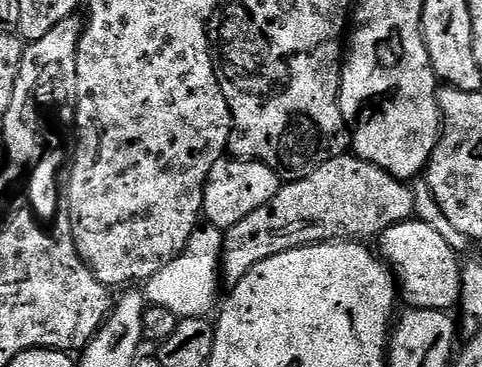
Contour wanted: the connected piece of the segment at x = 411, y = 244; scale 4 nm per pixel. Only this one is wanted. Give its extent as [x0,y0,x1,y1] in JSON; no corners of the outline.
[379,218,462,310]

